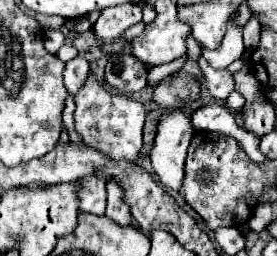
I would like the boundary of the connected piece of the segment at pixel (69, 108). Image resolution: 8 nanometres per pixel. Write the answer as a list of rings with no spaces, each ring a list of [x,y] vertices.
[[[68,93],[68,97],[66,97],[66,107],[64,107],[64,127],[68,129],[68,135],[70,135],[70,139],[74,141],[74,143],[82,143],[82,139],[80,139],[80,135],[76,135],[76,131],[74,131],[74,97]]]

